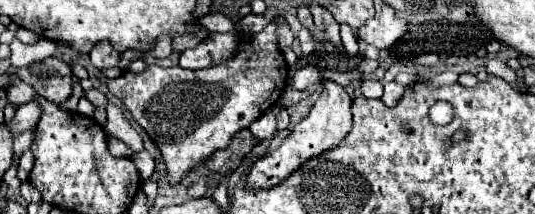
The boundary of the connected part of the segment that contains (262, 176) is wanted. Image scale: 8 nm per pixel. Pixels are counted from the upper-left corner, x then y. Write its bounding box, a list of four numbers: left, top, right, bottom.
[249,77,351,187]

